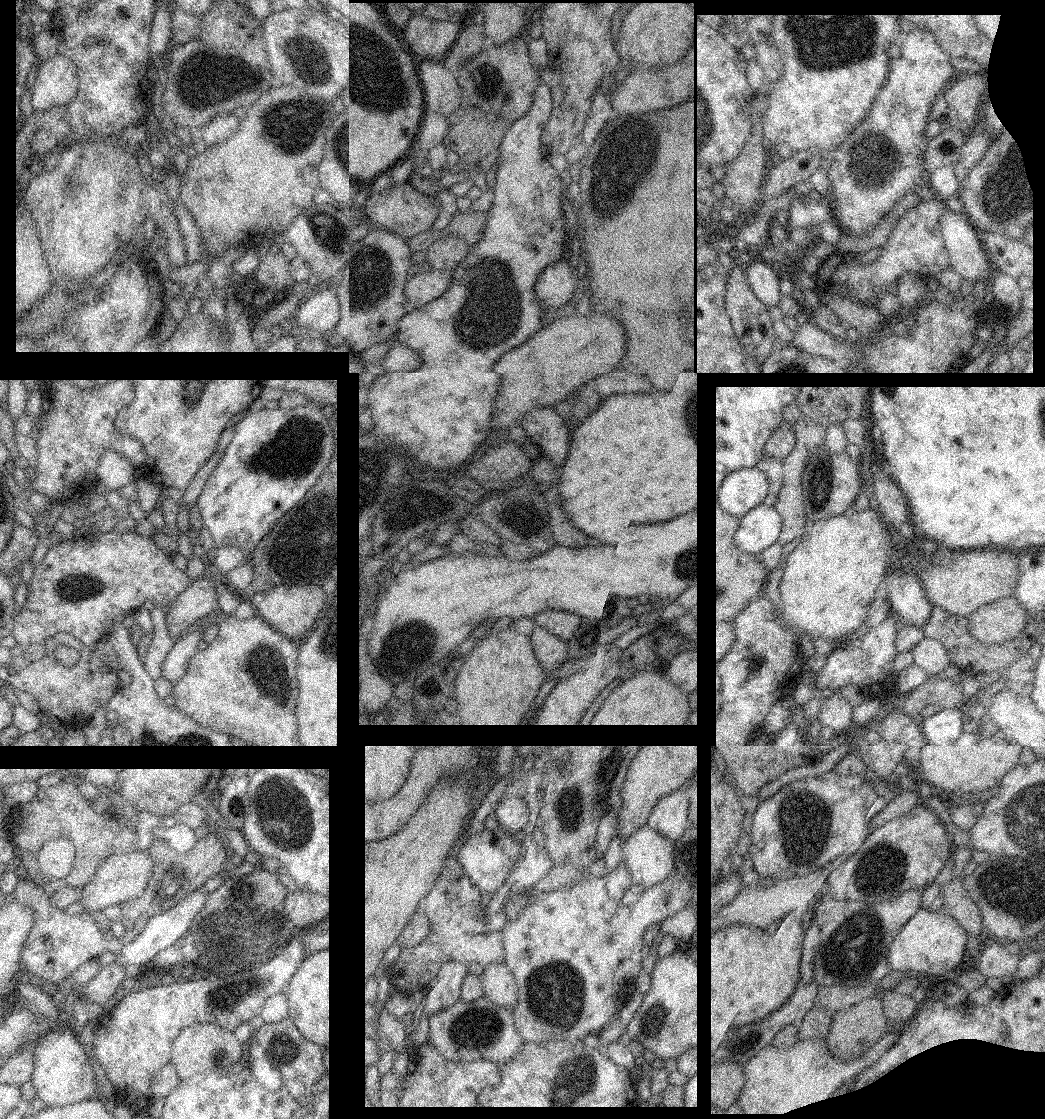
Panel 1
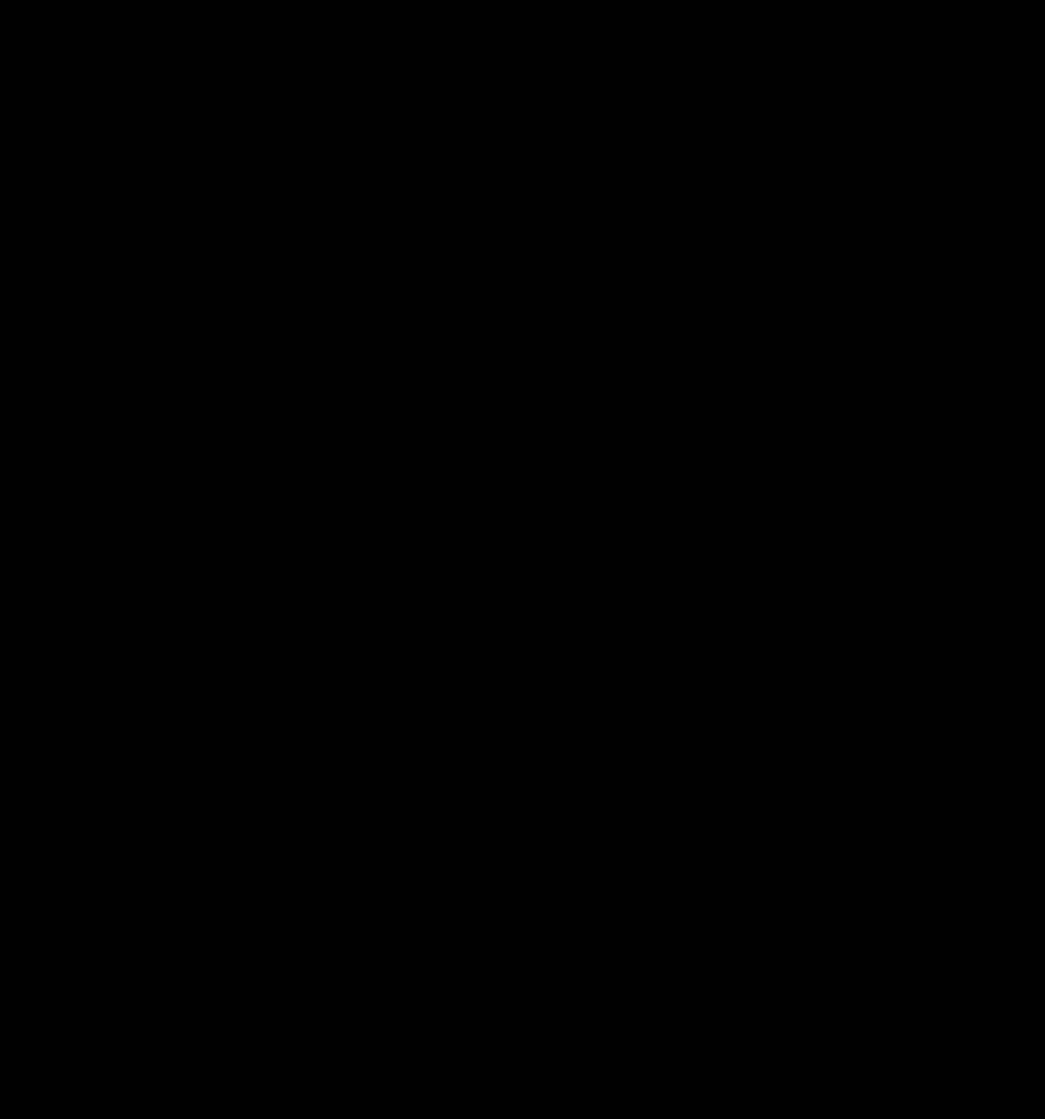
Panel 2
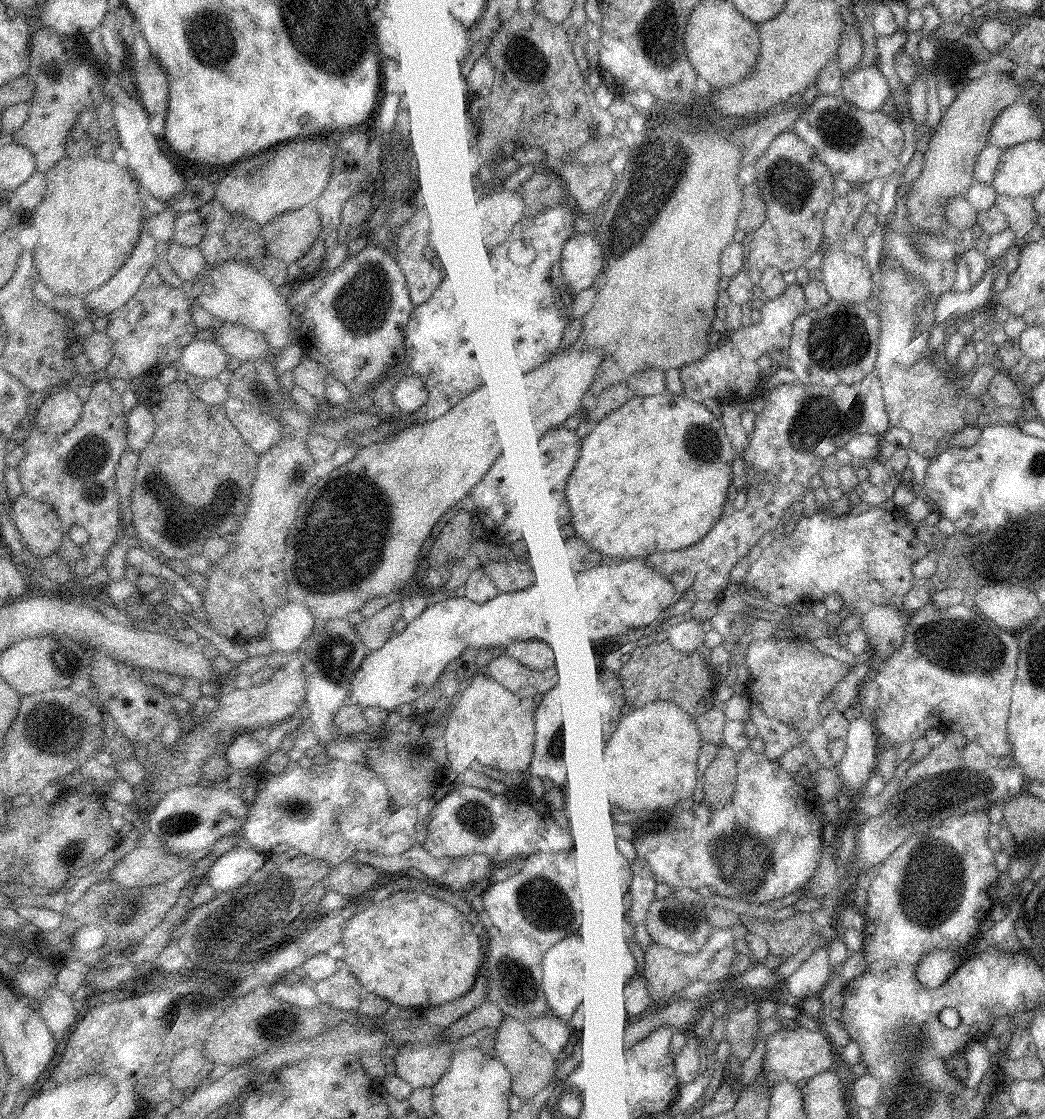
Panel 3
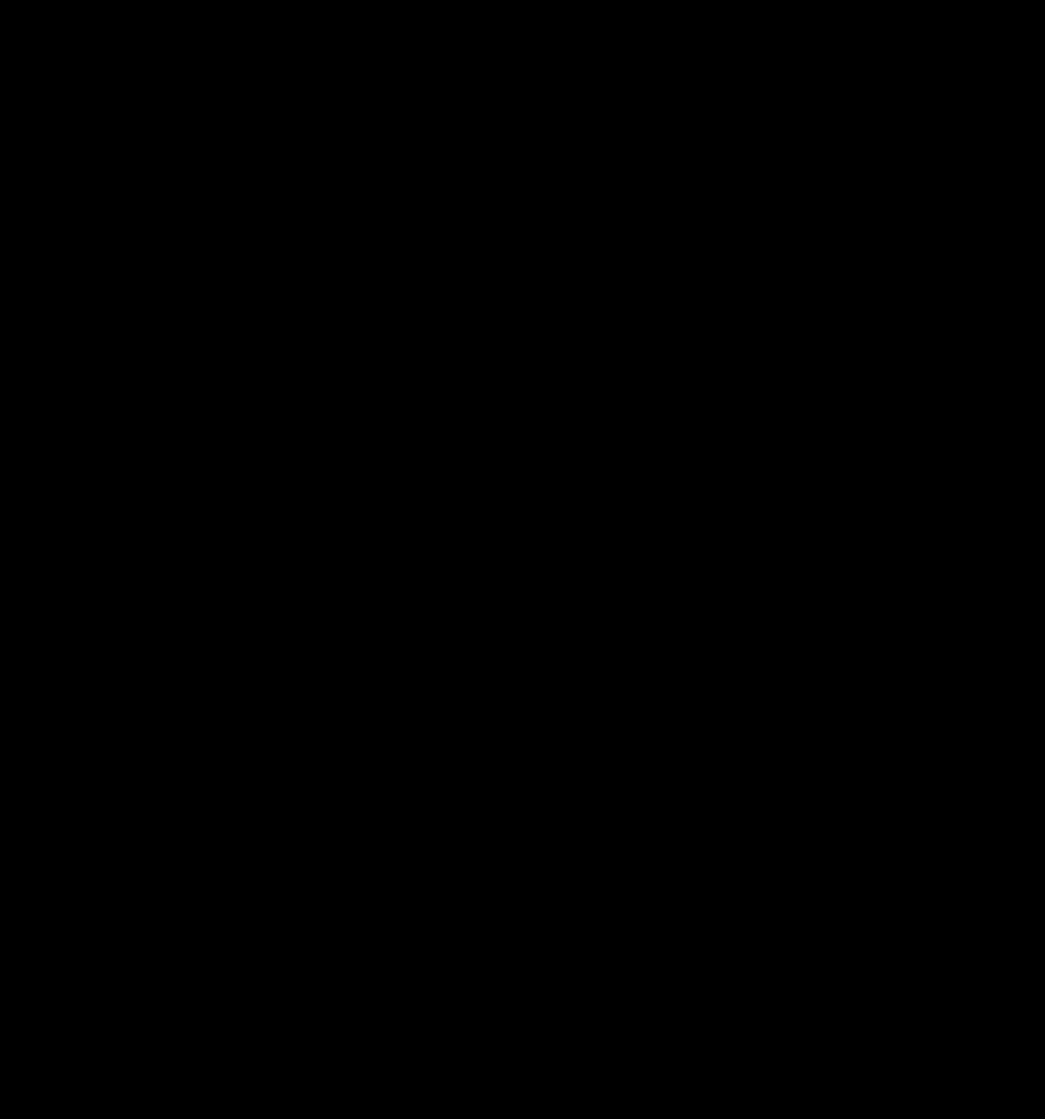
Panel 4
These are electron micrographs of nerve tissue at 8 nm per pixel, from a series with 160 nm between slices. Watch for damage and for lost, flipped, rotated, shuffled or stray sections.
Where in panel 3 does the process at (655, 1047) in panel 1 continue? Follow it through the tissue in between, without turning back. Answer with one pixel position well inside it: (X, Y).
(1044, 287)

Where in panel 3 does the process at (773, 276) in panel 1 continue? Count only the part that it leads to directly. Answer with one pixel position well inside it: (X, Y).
(810, 979)

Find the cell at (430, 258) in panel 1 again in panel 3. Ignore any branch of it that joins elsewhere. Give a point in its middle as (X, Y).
(494, 215)

